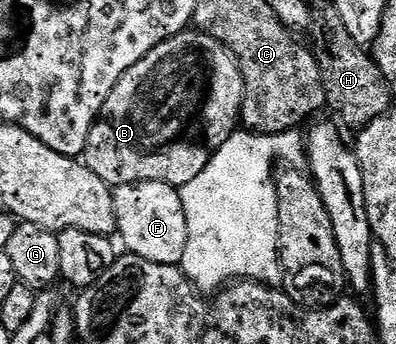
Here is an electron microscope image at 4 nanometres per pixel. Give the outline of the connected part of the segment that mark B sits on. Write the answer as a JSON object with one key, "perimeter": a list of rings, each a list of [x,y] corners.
{"perimeter":[[[185,31],[158,43],[110,91],[104,110],[86,139],[82,160],[98,179],[113,187],[130,183],[166,183],[177,187],[198,179],[206,163],[219,151],[222,143],[237,132],[244,98],[244,76],[236,56],[218,39],[199,31]]]}

